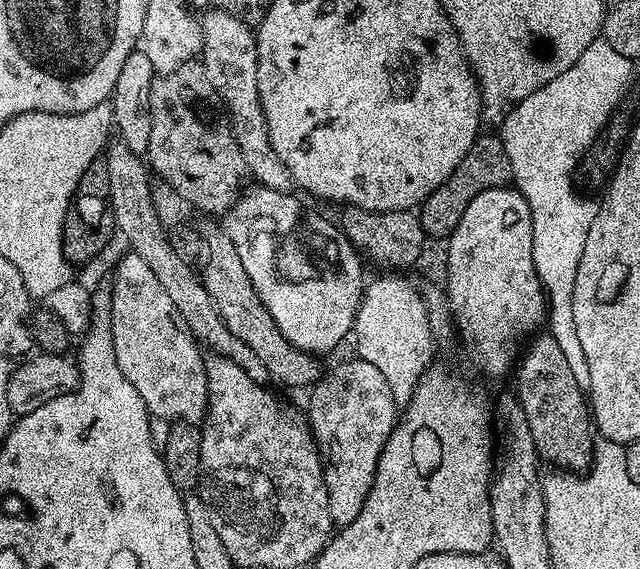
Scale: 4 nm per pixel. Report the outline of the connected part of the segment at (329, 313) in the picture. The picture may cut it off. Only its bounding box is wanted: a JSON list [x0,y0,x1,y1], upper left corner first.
[224,184,364,356]

